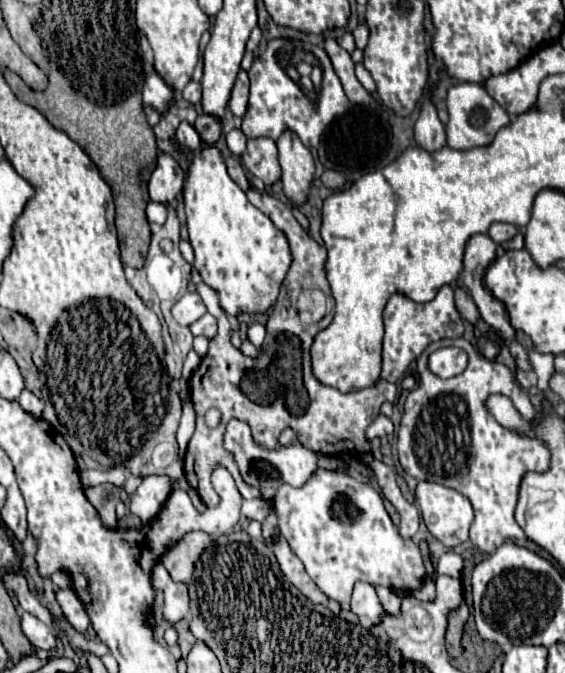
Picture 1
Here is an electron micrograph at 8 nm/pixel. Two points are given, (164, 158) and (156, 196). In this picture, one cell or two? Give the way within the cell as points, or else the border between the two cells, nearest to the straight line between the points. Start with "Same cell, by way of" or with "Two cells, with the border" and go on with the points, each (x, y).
Same cell, by way of (167, 189)

